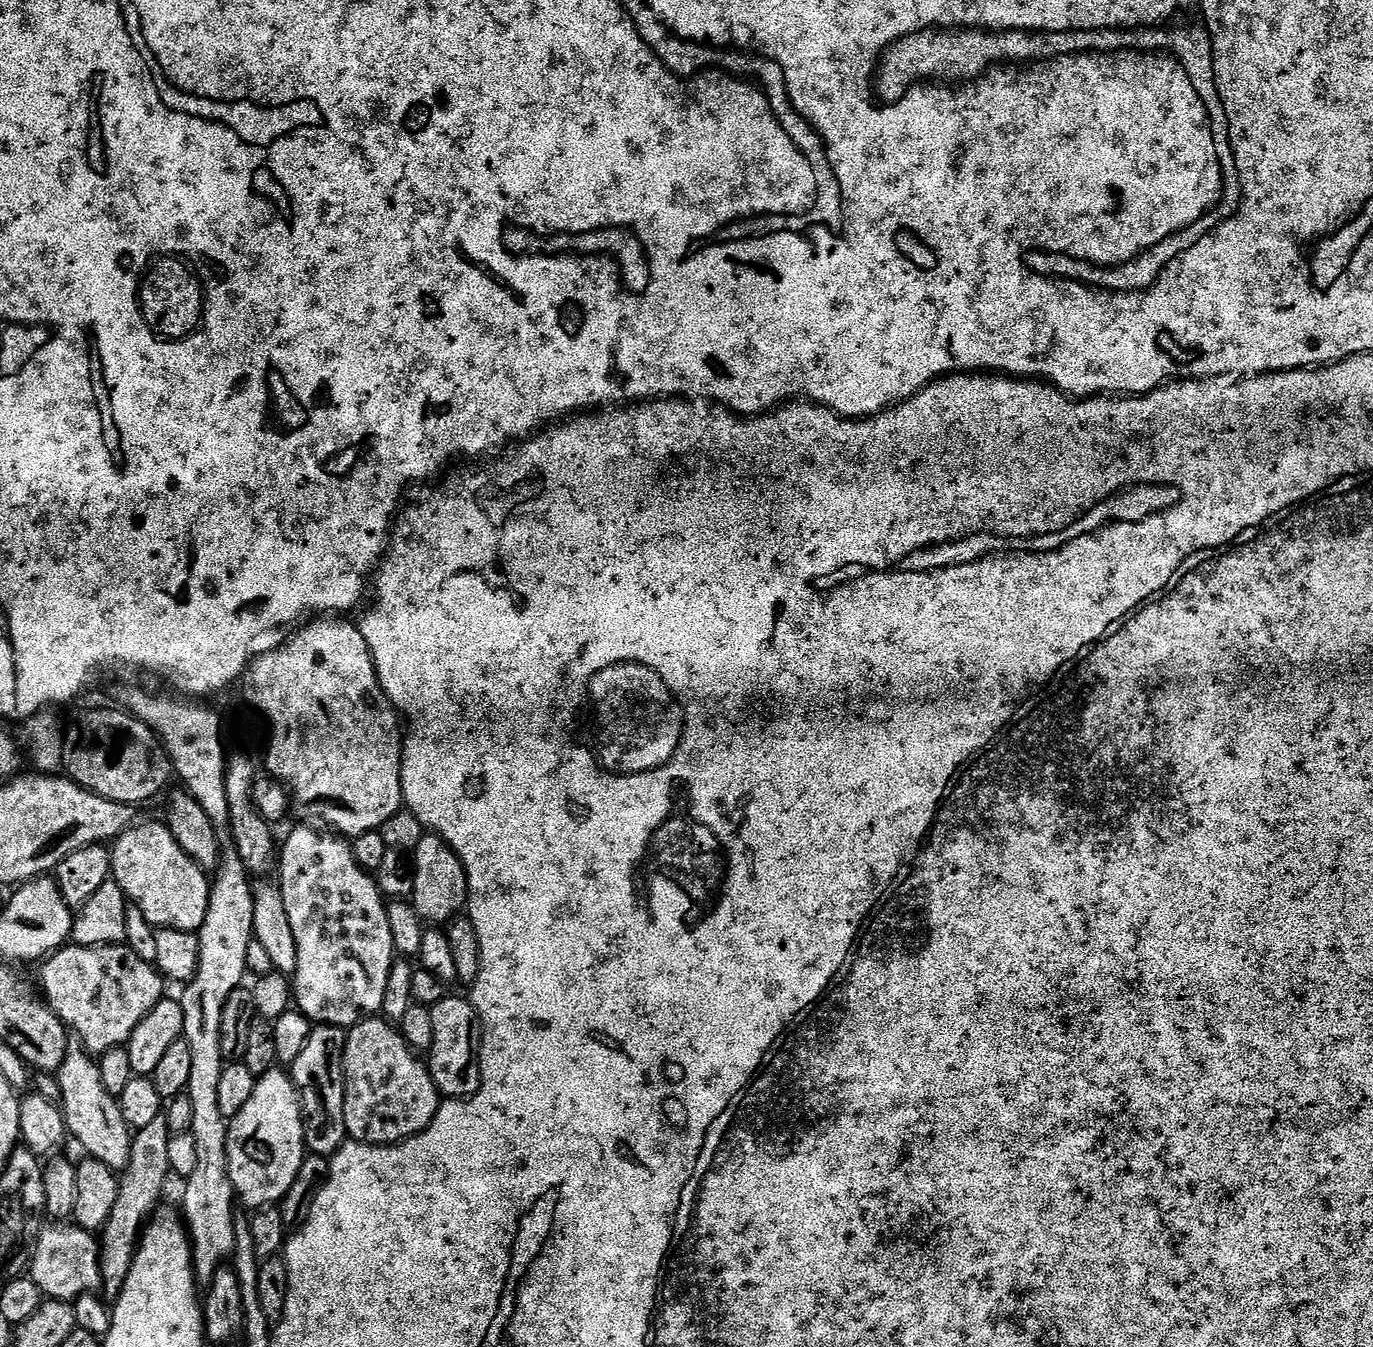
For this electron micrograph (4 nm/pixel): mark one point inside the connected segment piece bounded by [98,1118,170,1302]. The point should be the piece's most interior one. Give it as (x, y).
(142, 1181)

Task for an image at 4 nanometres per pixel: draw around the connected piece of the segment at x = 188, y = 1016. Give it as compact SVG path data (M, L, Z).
M234 850L223 853L222 859L215 869L214 879L210 884L208 894L208 909L206 922L199 930L200 960L197 962L196 975L187 982L182 995L184 1006L184 1034L183 1039L188 1041L190 1048L190 1082L186 1095L193 1104L193 1122L190 1135L196 1143L196 1169L194 1174L187 1177L184 1188L184 1212L182 1219L188 1230L188 1238L192 1242L192 1271L196 1273L197 1281L207 1282L214 1273L233 1255L235 1250L235 1220L238 1212L234 1203L232 1183L228 1178L228 1155L226 1142L228 1141L228 1124L225 1116L218 1110L218 1078L225 1066L224 1055L220 1053L220 1031L222 1030L222 1010L226 998L235 988L241 987L243 976L246 976L247 944L254 939L252 923L254 922L254 884Z

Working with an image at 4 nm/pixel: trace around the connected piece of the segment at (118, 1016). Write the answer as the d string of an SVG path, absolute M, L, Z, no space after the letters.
M107 944L105 948L65 946L47 957L42 967L43 999L69 1033L81 1040L77 1041L84 1051L93 1054L127 1045L138 1022L166 996L165 977L124 944Z

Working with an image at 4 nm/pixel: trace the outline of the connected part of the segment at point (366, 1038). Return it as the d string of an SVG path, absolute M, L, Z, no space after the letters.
M380 1019L359 1020L353 1028L347 1029L344 1037L344 1057L342 1058L342 1070L344 1071L344 1125L348 1131L347 1139L357 1140L359 1144L375 1144L377 1146L398 1144L401 1140L408 1140L412 1136L418 1135L418 1133L430 1126L430 1122L436 1116L436 1111L440 1109L442 1103L440 1092L434 1086L432 1075L428 1072L427 1063L417 1053L413 1052L395 1023L387 1024L386 1021Z

